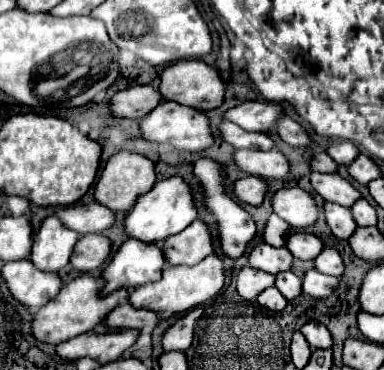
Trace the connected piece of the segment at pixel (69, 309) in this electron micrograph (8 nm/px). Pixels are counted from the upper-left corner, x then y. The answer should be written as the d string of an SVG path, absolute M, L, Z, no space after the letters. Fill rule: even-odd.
M88 274L78 276L76 280L72 280L70 284L64 284L60 288L60 292L56 294L56 298L52 298L46 306L42 306L30 322L30 334L34 336L36 342L44 342L44 344L60 344L66 342L82 332L88 332L90 328L94 328L98 322L102 322L102 318L120 304L120 300L128 298L126 290L118 290L106 298L98 296L98 290L102 288L102 278L94 278Z

